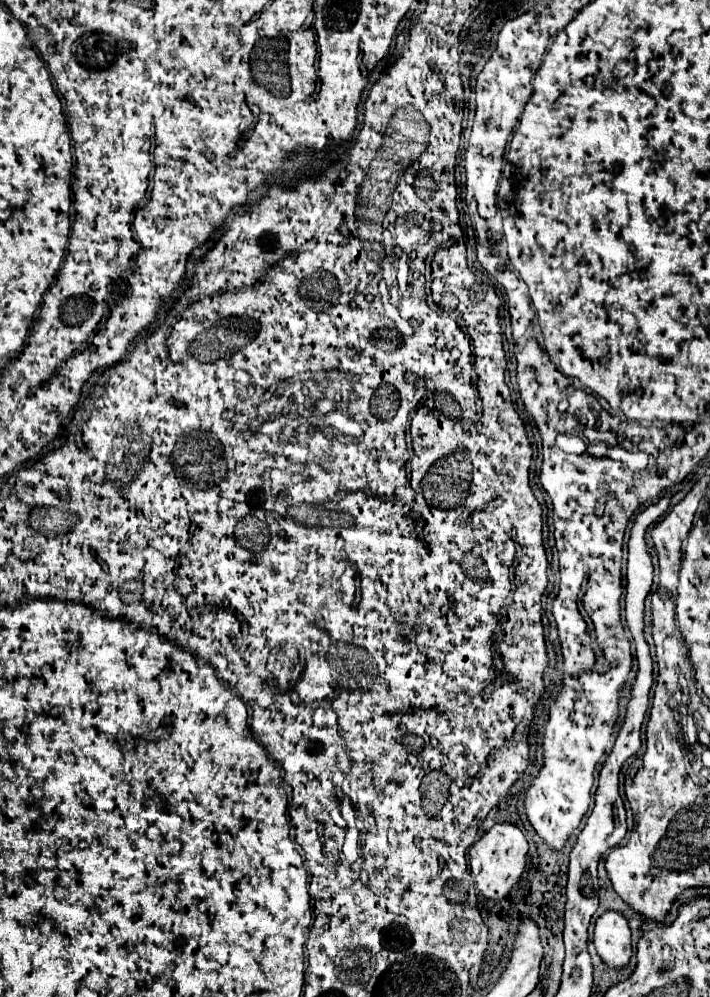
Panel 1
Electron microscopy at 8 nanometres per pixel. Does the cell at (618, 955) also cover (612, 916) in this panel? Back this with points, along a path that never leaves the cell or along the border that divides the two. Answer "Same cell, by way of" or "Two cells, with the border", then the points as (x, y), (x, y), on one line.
Same cell, by way of (612, 930)

